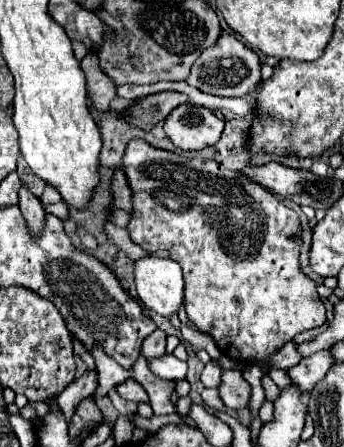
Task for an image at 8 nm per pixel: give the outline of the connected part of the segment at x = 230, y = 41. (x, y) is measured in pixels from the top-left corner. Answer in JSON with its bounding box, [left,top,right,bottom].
[187,34,261,96]

